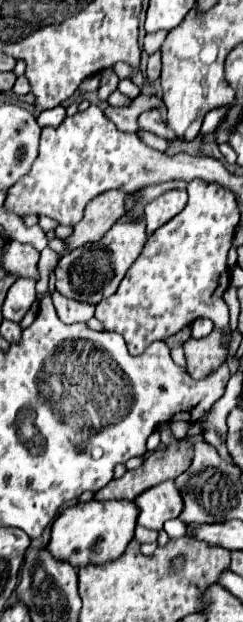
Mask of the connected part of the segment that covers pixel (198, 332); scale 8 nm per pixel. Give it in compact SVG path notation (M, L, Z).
M200 318L200 320L192 322L192 336L194 338L204 338L212 330L214 330L214 326L212 326L212 322L208 322L208 318Z

